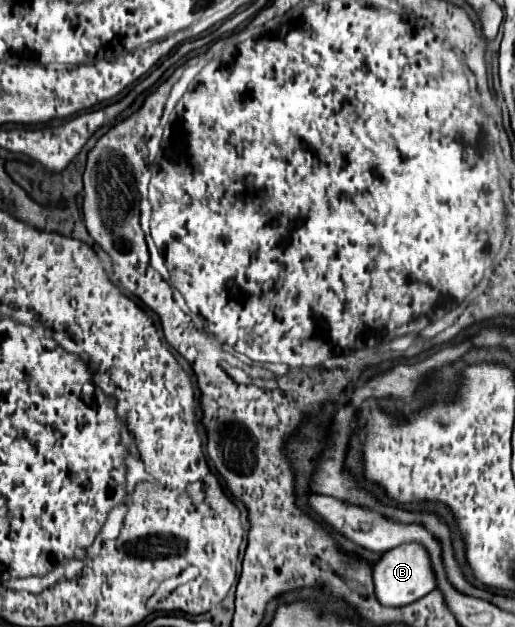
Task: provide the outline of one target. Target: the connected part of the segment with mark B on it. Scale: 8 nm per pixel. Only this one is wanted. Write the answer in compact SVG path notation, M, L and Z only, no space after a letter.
M408 543L402 547L396 547L380 557L380 561L374 563L372 567L372 579L374 579L374 593L376 599L384 607L404 607L408 603L414 603L434 591L434 573L430 569L430 559L424 551L422 545L418 543Z

